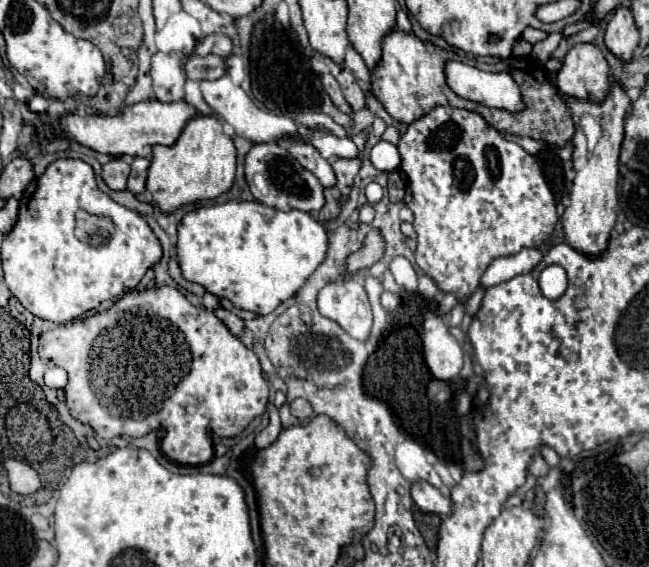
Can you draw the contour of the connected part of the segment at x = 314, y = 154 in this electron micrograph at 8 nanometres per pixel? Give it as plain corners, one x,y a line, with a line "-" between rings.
296,141
290,145
290,155
294,155
298,159
298,163
302,163
302,167
306,167
308,171
312,171
320,183
324,187
334,187
336,185
336,175
334,169
330,167
330,163
318,153
318,149
310,143
304,141

